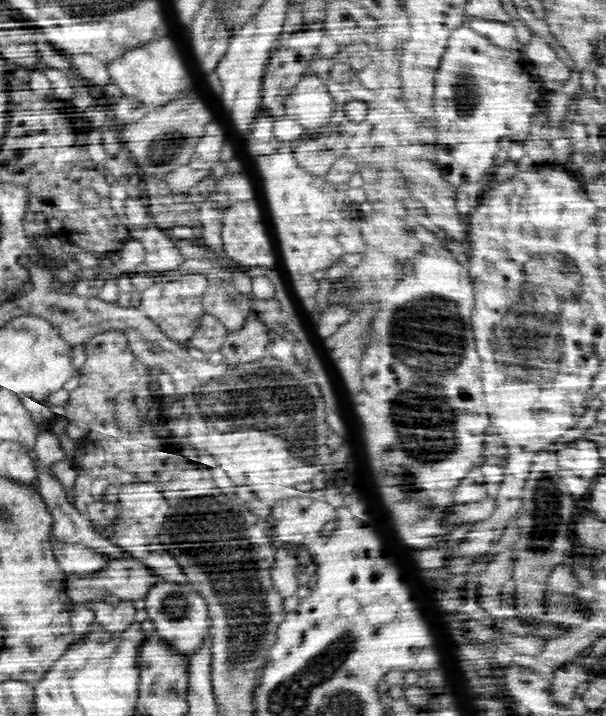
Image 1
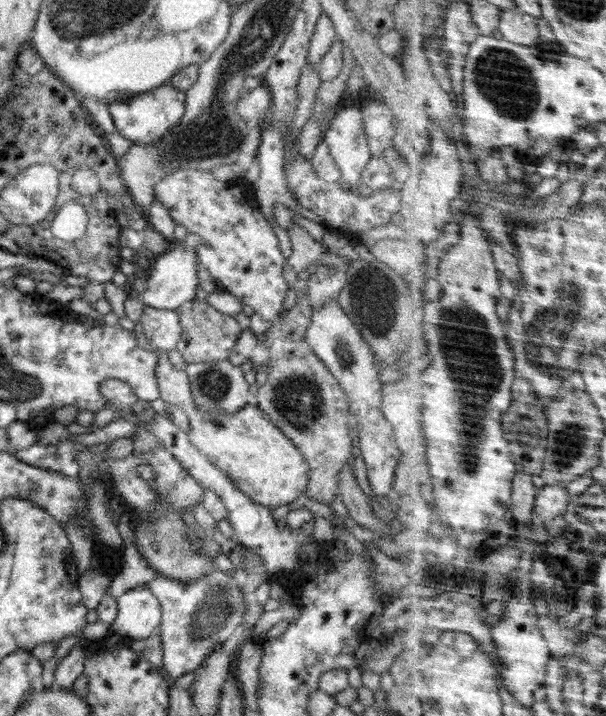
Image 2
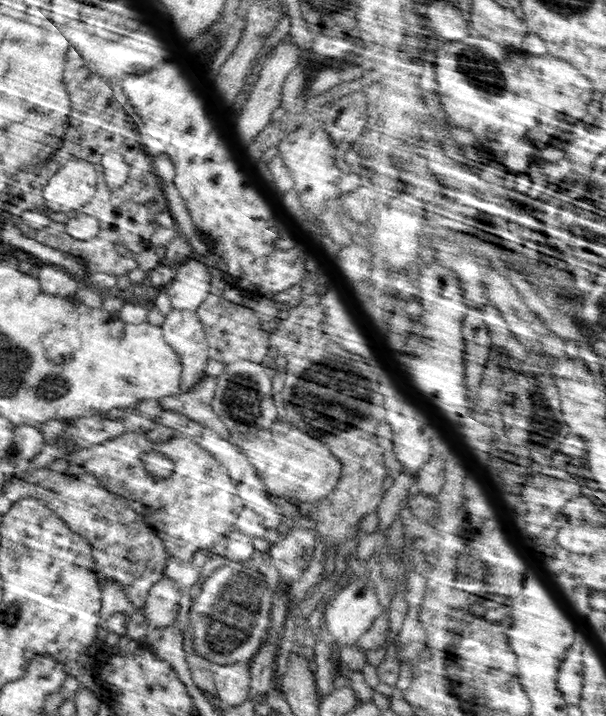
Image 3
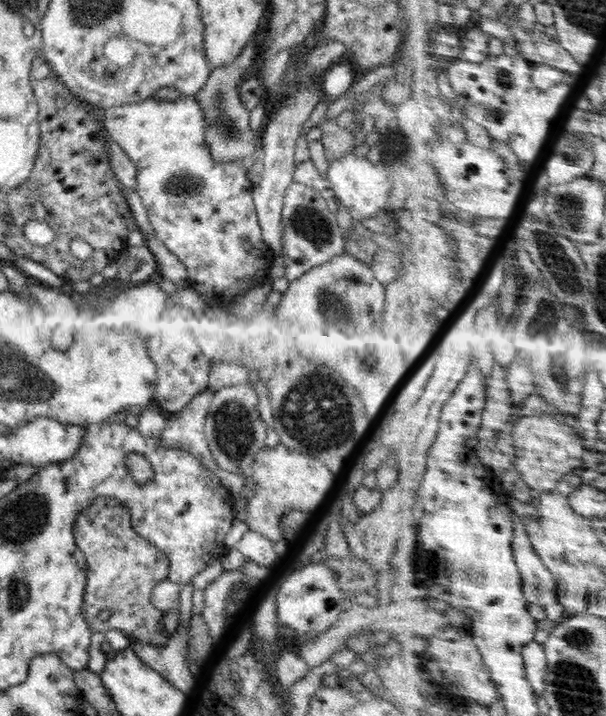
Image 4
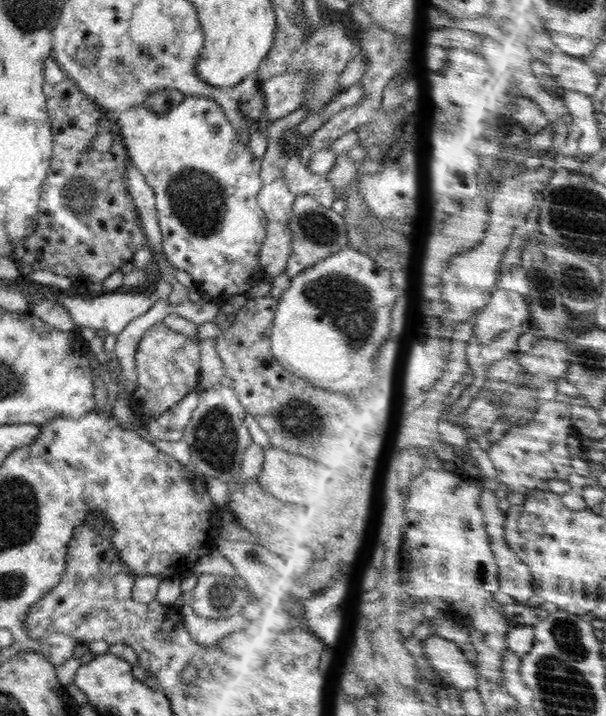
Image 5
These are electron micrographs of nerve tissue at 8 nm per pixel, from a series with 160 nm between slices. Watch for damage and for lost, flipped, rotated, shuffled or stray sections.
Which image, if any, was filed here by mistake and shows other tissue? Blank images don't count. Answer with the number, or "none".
none

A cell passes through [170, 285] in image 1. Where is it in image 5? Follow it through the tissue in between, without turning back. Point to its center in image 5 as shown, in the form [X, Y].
[168, 365]

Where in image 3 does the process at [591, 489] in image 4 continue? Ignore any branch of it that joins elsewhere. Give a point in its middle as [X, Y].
[603, 541]

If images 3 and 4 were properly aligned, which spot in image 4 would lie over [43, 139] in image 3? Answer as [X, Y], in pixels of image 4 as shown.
[9, 145]

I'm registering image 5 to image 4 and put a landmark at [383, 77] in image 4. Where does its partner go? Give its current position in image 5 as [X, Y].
[403, 82]

